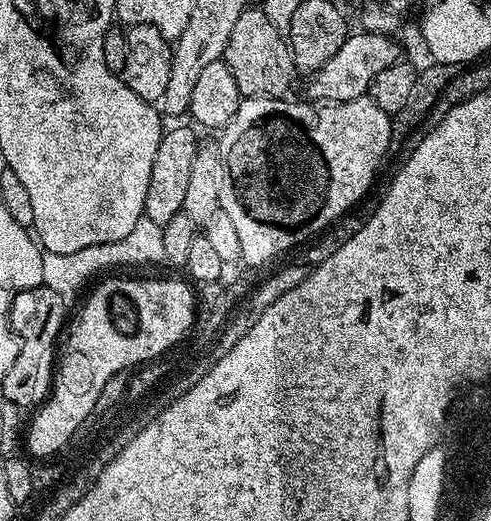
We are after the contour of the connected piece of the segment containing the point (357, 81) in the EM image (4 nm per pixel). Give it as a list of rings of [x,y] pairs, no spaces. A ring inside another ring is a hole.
[[[365,32],[351,33],[340,44],[340,52],[324,64],[324,68],[313,71],[309,75],[310,83],[306,86],[305,97],[310,100],[323,102],[347,102],[363,97],[369,91],[372,80],[384,72],[392,64],[396,64],[403,57],[402,50],[389,34],[367,34]]]

